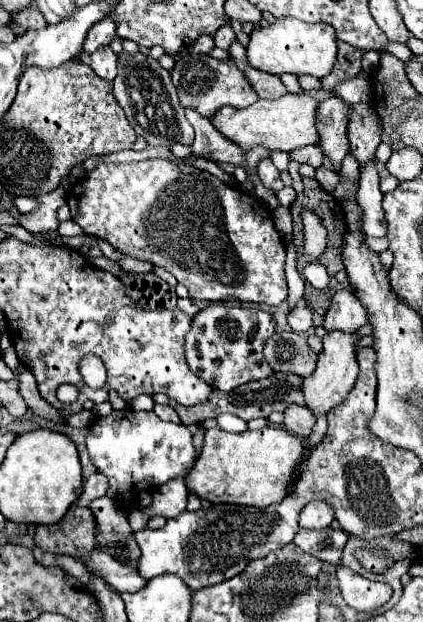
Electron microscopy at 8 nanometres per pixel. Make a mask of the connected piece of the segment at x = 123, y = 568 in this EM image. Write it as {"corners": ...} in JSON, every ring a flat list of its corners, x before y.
{"corners":[[95,553,95,557,91,557,91,565,95,565,95,569,99,569,99,573,107,577,107,583,119,593,137,593,147,585,147,579,139,575,135,565,121,563,115,557,107,557,107,553]]}

